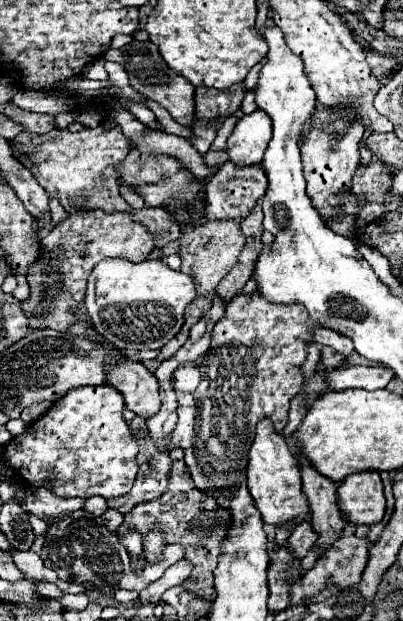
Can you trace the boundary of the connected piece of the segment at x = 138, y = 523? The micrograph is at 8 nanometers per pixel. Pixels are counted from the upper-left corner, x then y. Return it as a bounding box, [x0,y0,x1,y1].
[118,460,230,602]

